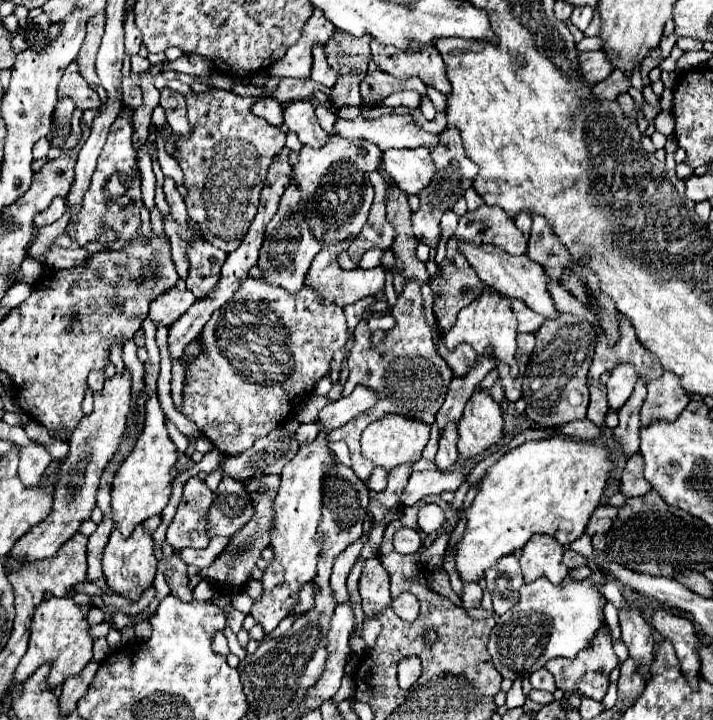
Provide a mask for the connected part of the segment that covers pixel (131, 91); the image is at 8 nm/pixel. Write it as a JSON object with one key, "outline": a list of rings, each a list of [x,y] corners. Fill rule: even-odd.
{"outline":[[[122,77],[121,88],[123,91],[122,101],[125,107],[133,107],[137,109],[141,105],[141,89],[135,85],[135,81],[131,77]]]}

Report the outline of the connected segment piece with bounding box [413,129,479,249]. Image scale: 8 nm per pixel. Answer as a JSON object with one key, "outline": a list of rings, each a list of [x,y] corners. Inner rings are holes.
{"outline":[[[445,129],[445,131],[441,133],[441,143],[439,143],[439,147],[435,147],[435,151],[431,153],[431,157],[433,157],[433,163],[435,163],[435,167],[437,167],[437,171],[435,171],[437,177],[435,177],[435,179],[421,191],[421,195],[419,195],[421,205],[419,205],[419,209],[413,213],[413,231],[415,231],[417,241],[421,241],[421,243],[425,243],[425,245],[429,245],[429,247],[435,249],[435,247],[439,245],[439,241],[441,241],[439,221],[441,221],[443,213],[453,207],[453,203],[463,195],[463,191],[465,191],[467,187],[471,187],[473,179],[477,177],[479,167],[473,165],[473,161],[469,161],[469,157],[467,157],[465,151],[463,151],[461,137],[459,137],[457,131],[453,131],[453,129]]]}

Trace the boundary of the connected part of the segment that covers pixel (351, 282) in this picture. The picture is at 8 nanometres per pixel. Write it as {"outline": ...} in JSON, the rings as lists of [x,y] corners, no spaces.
{"outline":[[[345,239],[343,243],[341,243],[341,241],[339,241],[339,243],[333,243],[333,245],[325,243],[323,249],[321,249],[321,251],[317,253],[317,257],[313,259],[311,269],[309,269],[309,275],[307,275],[307,279],[305,279],[305,285],[317,289],[317,293],[323,295],[323,299],[341,303],[341,307],[345,307],[345,305],[349,305],[349,303],[355,303],[355,301],[363,299],[363,297],[377,295],[377,293],[381,293],[383,287],[385,287],[386,272],[382,266],[370,270],[364,270],[358,267],[351,271],[343,270],[339,267],[337,257],[339,257],[341,251],[345,251],[345,249],[349,247],[349,243],[351,243],[351,239]]]}

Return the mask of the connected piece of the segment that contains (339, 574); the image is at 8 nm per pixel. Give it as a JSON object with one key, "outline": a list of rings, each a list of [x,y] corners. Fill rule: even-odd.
{"outline":[[[363,533],[355,543],[351,543],[339,557],[337,561],[333,563],[333,573],[331,573],[331,583],[333,583],[333,591],[337,595],[337,603],[341,603],[341,599],[345,599],[347,593],[347,587],[345,587],[345,581],[349,577],[349,571],[353,567],[353,563],[357,561],[357,557],[361,555],[361,549],[363,545],[367,543],[369,539],[369,533]]]}

